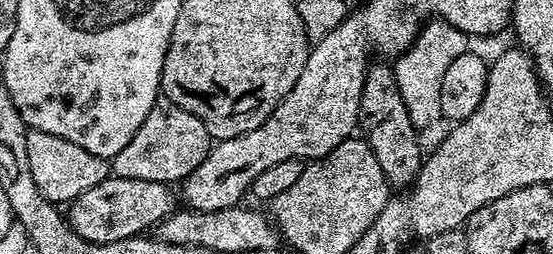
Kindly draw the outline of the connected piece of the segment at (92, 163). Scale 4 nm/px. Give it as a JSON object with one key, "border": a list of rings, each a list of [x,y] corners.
{"border":[[[30,129],[27,130],[26,140],[32,181],[49,203],[68,205],[76,197],[80,197],[80,193],[92,189],[92,185],[100,185],[100,181],[111,178],[112,167],[107,160],[88,153],[88,149],[80,149],[80,145],[72,145],[72,141],[64,141],[64,137],[56,137],[56,133]]]}

